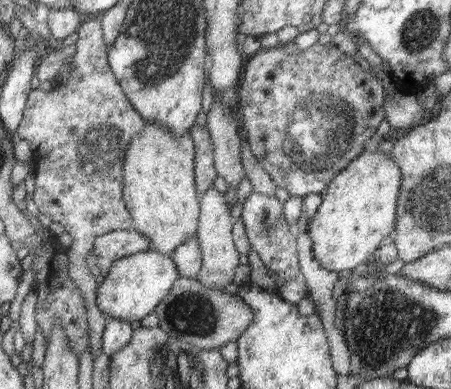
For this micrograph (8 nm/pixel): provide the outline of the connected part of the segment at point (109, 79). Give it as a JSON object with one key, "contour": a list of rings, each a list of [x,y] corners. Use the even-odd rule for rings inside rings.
{"contour":[[[100,16],[85,17],[77,28],[76,52],[71,56],[73,69],[66,82],[50,91],[39,92],[32,89],[29,92],[21,123],[17,128],[19,139],[28,141],[33,152],[32,164],[35,171],[35,190],[32,198],[42,214],[53,222],[60,222],[72,236],[69,246],[69,266],[71,277],[81,288],[83,295],[90,299],[90,316],[94,316],[94,344],[90,344],[92,360],[101,354],[103,331],[106,318],[97,304],[97,284],[90,272],[90,254],[94,239],[112,231],[128,231],[132,229],[133,217],[124,199],[124,170],[126,148],[130,141],[145,130],[146,122],[141,113],[133,107],[129,97],[118,82],[110,68],[108,48]]]}

